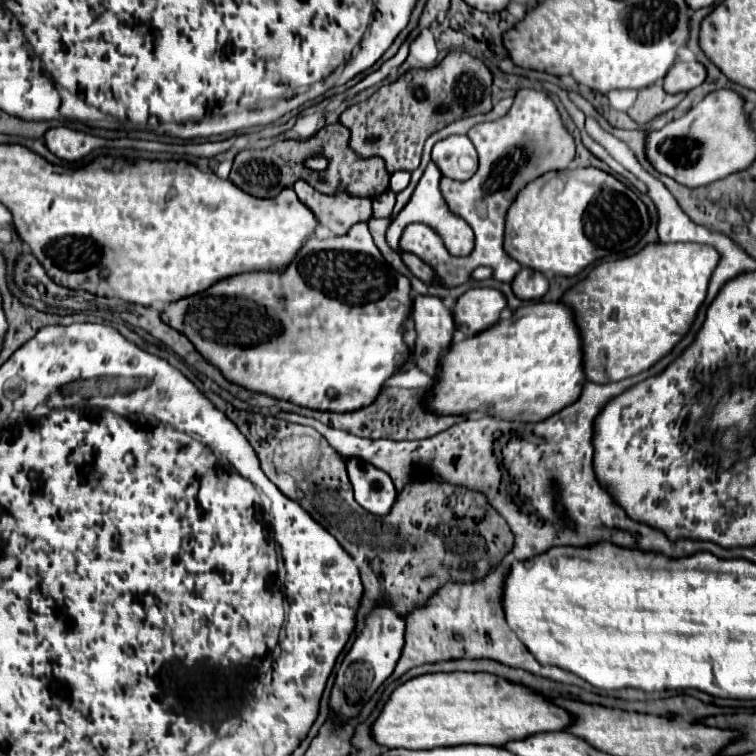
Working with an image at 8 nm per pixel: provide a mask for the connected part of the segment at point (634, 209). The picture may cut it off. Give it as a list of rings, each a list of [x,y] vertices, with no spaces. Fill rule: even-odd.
[[[596,168],[546,172],[520,190],[508,210],[504,234],[504,248],[516,262],[542,274],[578,276],[596,260],[626,254],[640,244],[650,228],[646,204],[612,174],[592,170]]]

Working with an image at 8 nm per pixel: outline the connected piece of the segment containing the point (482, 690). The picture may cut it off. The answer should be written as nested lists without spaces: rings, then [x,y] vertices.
[[[484,672],[424,674],[398,686],[380,716],[370,726],[370,736],[386,748],[430,750],[462,744],[502,746],[508,740],[520,740],[538,732],[562,730],[570,724],[566,710],[550,704],[532,690],[510,684],[504,678]]]

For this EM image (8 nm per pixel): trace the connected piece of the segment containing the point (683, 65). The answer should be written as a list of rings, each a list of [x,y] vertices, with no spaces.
[[[698,60],[676,62],[664,78],[664,90],[672,92],[672,94],[688,92],[688,90],[700,86],[704,80],[706,80],[706,68]]]

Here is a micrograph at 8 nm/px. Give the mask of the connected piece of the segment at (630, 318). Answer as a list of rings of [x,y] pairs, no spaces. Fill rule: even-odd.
[[[648,244],[638,254],[598,264],[586,280],[570,288],[562,302],[576,310],[576,322],[582,332],[582,350],[584,350],[584,372],[596,384],[610,384],[636,376],[666,354],[690,332],[692,322],[700,306],[706,300],[708,280],[716,264],[720,262],[720,252],[712,246],[702,244]]]

